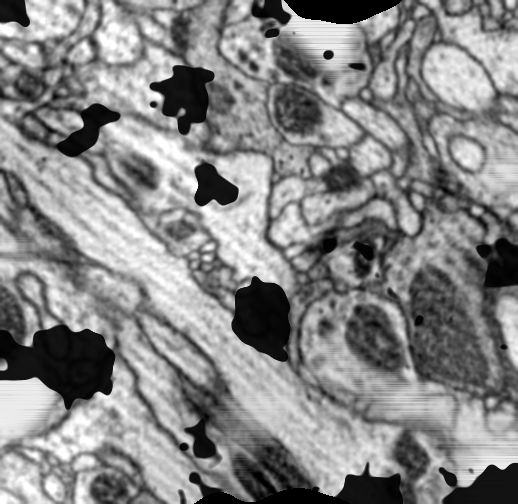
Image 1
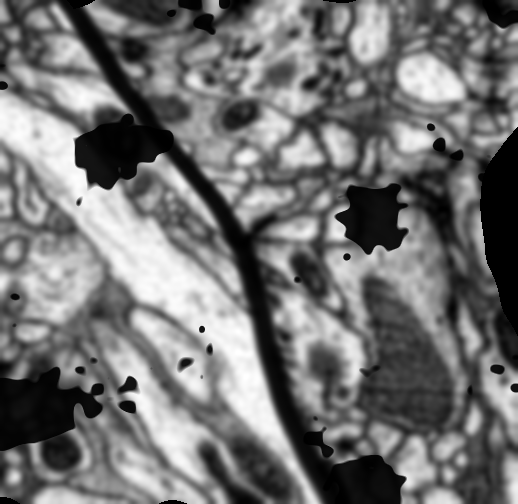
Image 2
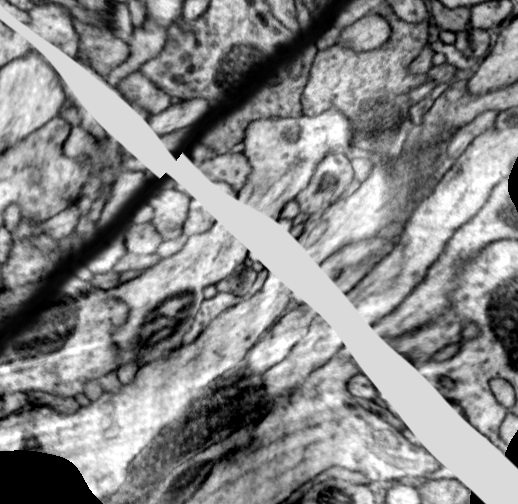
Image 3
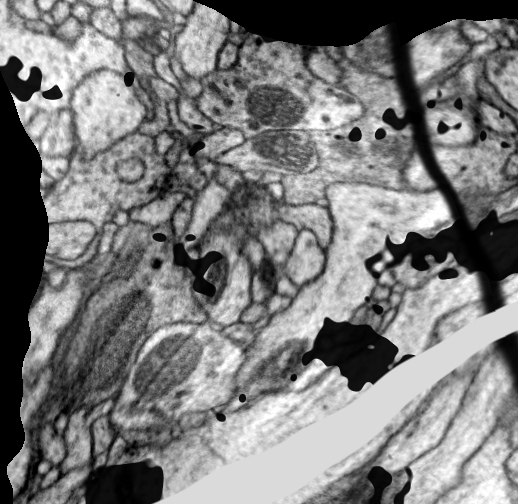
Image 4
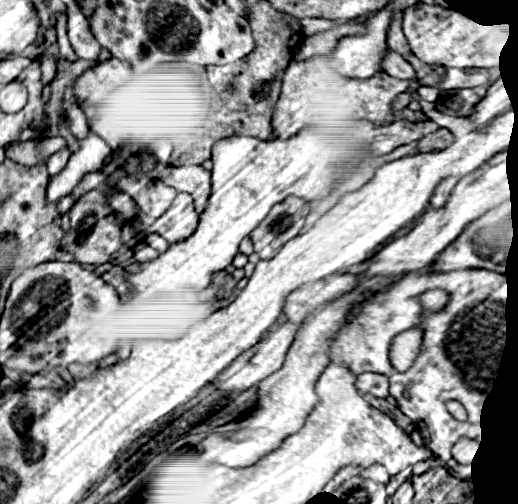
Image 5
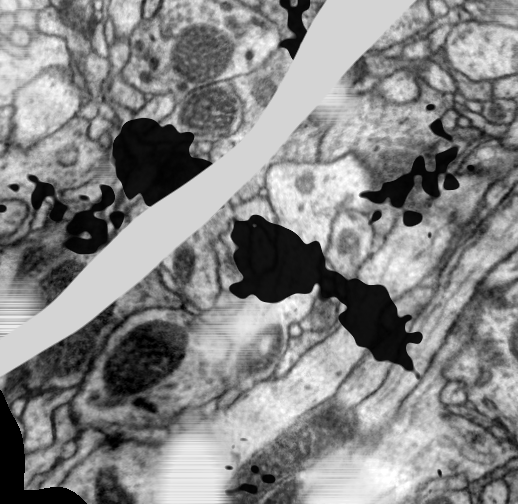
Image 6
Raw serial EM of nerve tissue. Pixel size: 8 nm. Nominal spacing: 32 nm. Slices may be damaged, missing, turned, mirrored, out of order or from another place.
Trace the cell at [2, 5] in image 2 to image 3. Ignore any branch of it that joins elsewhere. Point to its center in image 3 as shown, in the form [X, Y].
[486, 17]

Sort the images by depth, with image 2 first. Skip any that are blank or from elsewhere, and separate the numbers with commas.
2, 1, 5, 4, 6, 3

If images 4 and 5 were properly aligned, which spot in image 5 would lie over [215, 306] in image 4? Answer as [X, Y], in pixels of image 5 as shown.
[84, 246]

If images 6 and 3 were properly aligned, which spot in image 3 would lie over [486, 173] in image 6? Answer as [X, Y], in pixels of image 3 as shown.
[451, 121]

